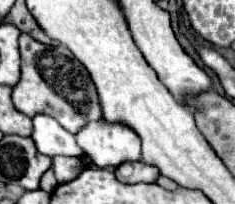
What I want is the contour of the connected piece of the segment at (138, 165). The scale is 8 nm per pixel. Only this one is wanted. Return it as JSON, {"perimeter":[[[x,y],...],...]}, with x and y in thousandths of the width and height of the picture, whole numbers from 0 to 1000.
{"perimeter":[[[609,784],[540,794],[498,814],[489,863],[523,902],[583,902],[583,892],[660,892],[677,873],[677,833],[651,824],[651,804],[609,804]]]}

